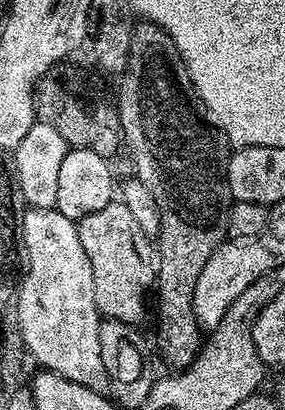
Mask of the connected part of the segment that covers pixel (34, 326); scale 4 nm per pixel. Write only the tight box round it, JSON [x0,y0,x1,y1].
[16,209,111,394]

